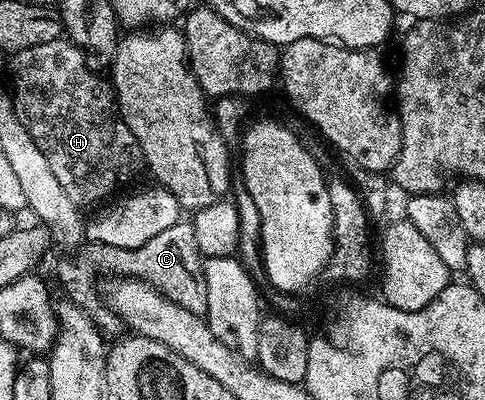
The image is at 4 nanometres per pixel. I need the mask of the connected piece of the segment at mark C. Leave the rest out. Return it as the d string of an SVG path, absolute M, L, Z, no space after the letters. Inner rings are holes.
M178 221L171 225L171 229L166 229L164 233L159 233L156 237L151 237L147 245L139 249L119 249L110 243L86 242L84 246L76 252L74 259L61 259L57 263L57 279L65 286L68 302L79 305L85 311L88 311L93 317L93 322L98 328L118 326L119 320L108 307L105 306L102 296L93 288L93 278L96 277L97 271L106 271L104 274L109 277L128 277L131 279L141 279L144 283L149 283L156 291L166 295L175 305L181 305L195 315L204 316L207 309L207 285L201 272L203 266L203 256L199 245L195 241L195 229L192 222Z

